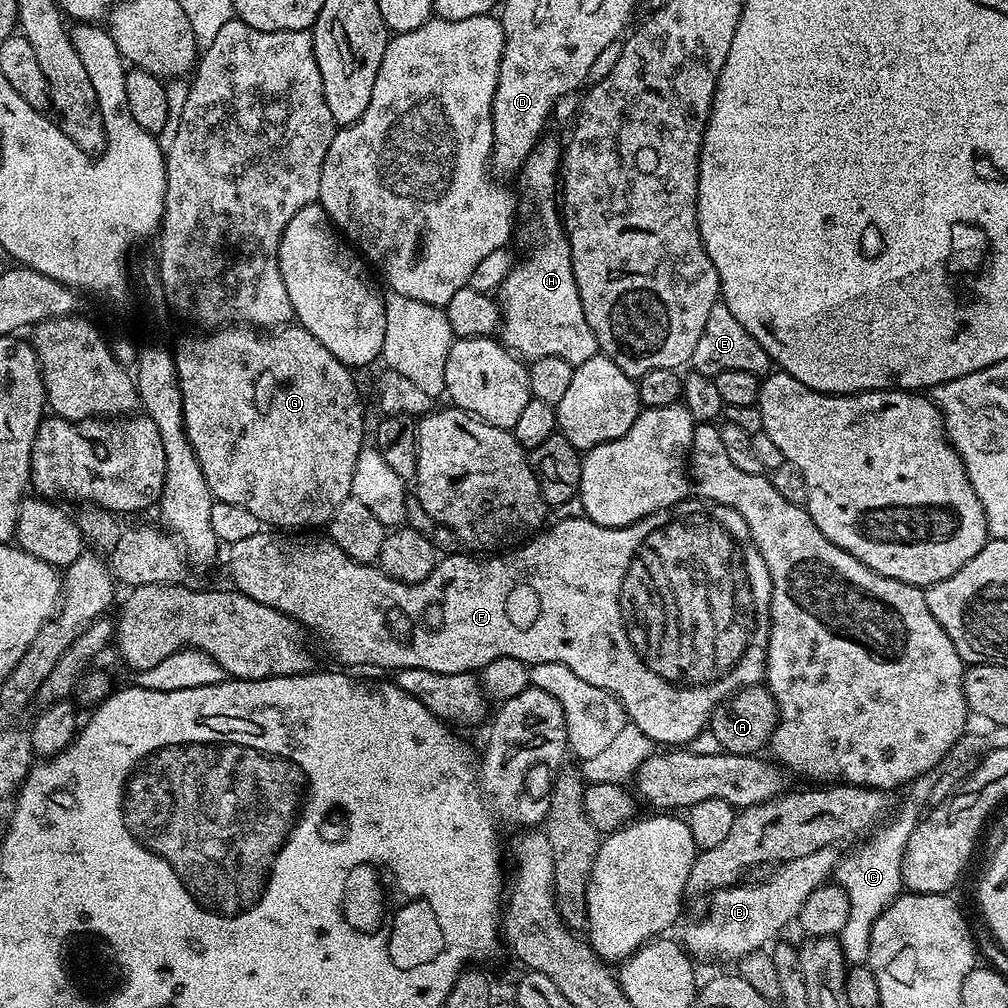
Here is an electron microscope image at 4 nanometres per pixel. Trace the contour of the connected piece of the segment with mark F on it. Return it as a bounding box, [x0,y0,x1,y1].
[227,508,772,746]

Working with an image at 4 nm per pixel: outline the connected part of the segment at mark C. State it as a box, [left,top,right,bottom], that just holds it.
[834,767,945,965]

